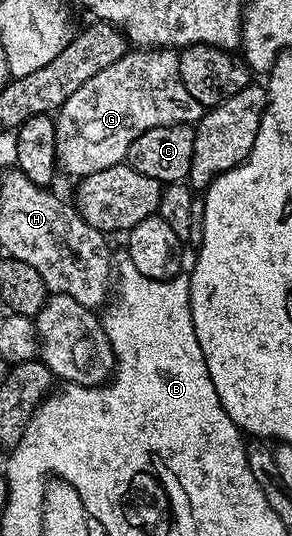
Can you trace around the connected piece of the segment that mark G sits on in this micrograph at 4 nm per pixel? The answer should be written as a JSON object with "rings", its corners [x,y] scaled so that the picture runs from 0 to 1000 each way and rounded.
{"rings":[[[455,90],[432,97],[408,112],[394,112],[394,119],[380,119],[366,127],[353,127],[353,134],[325,134],[325,142],[312,142],[312,149],[298,149],[298,157],[284,157],[284,164],[271,164],[243,179],[229,179],[229,187],[209,196],[205,205],[188,213],[188,284],[195,285],[195,306],[212,319],[226,317],[236,325],[253,325],[253,334],[274,336],[295,332],[312,321],[339,321],[353,313],[380,313],[384,310],[411,310],[428,302],[435,291],[435,276],[449,276],[449,269],[476,254],[490,254],[490,246],[503,246],[517,239],[545,239],[572,231],[668,231],[702,215],[705,200],[682,194],[682,187],[668,187],[668,179],[654,179],[654,172],[640,172],[640,157],[627,157],[627,149],[613,142],[613,101],[592,90]]]}

